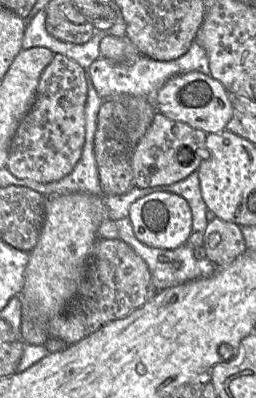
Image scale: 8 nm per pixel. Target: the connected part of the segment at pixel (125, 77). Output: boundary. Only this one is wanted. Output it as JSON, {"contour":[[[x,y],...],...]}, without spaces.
{"contour":[[[193,42],[188,52],[175,60],[159,61],[140,55],[134,62],[114,62],[99,57],[93,61],[88,70],[92,83],[102,99],[121,98],[125,95],[143,96],[155,110],[157,108],[158,91],[165,82],[175,76],[191,71],[211,76],[207,53],[197,42]]]}

